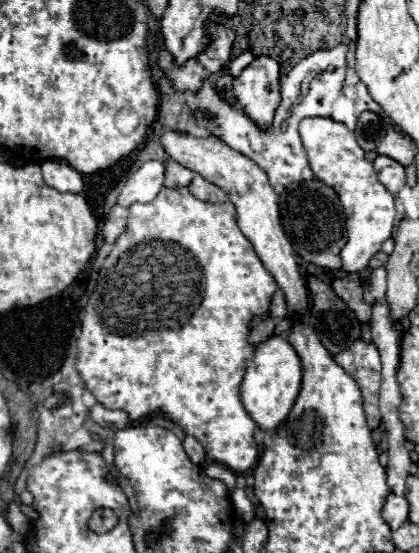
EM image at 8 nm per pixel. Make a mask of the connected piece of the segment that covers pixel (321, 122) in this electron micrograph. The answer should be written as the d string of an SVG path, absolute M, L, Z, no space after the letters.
M304 118L298 132L314 176L336 190L344 208L348 242L340 252L342 268L346 272L360 272L380 250L382 242L392 236L396 216L394 196L380 184L372 162L366 160L364 150L358 146L354 132L346 128L346 124L334 122L332 118Z

